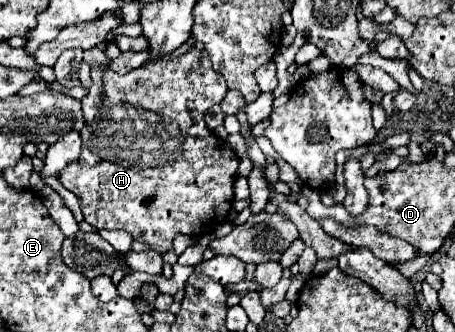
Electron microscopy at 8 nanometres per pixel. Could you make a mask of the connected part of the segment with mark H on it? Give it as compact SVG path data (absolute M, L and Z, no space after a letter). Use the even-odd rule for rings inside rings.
M193 47L179 57L149 61L125 75L109 69L103 75L103 83L103 107L95 115L93 125L85 125L81 131L81 157L77 163L69 163L59 175L59 183L79 197L85 221L99 231L125 229L137 241L149 243L157 253L169 251L177 233L205 235L227 221L234 201L239 157L205 123L209 107L221 103L229 89L225 79L213 71L209 55Z

